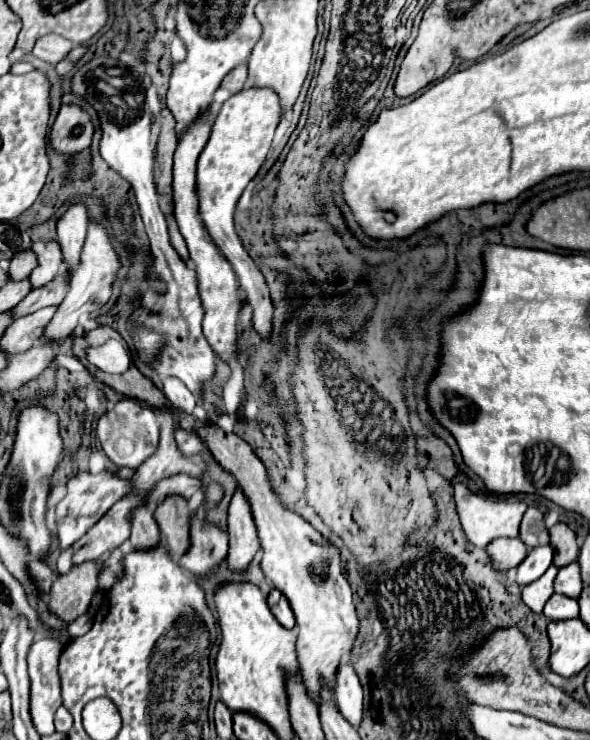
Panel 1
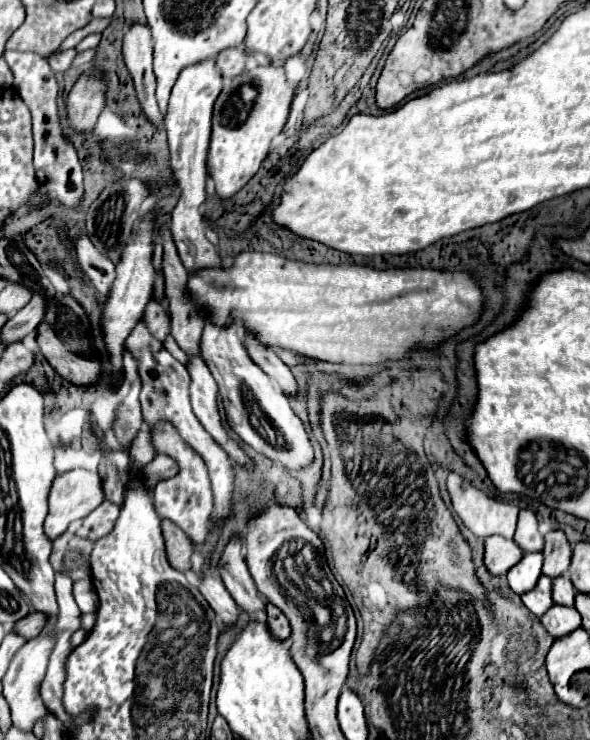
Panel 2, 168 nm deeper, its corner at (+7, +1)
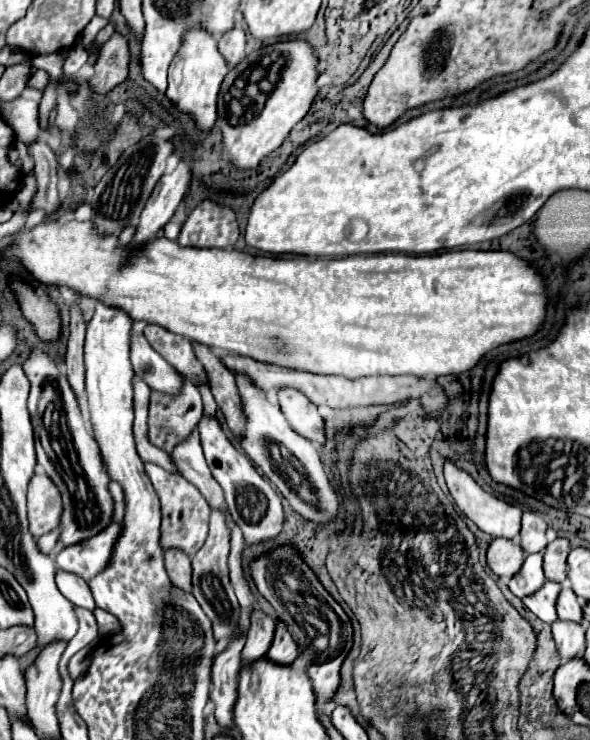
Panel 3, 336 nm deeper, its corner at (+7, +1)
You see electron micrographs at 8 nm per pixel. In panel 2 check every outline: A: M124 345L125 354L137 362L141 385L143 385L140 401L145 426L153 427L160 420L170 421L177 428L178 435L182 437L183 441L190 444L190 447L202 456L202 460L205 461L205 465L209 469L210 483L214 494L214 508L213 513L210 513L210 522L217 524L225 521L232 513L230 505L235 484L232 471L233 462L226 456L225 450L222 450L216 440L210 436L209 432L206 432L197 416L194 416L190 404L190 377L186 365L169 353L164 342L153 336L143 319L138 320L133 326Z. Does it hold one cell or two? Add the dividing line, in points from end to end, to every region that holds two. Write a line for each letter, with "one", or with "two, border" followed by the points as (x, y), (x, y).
A: one

